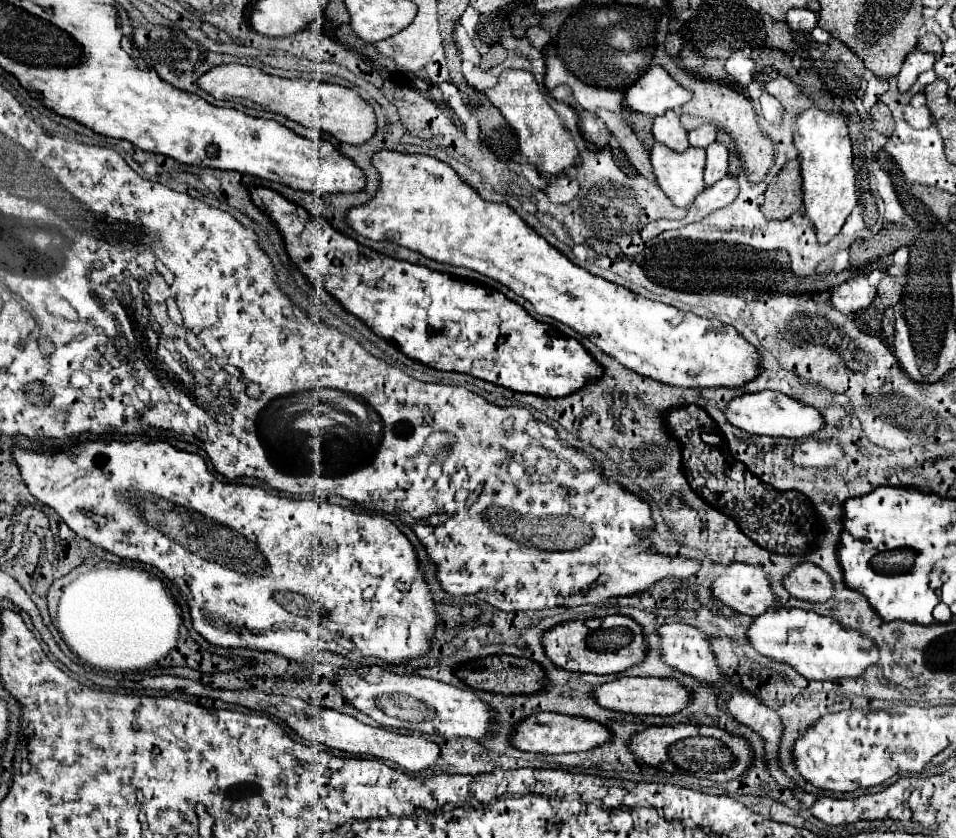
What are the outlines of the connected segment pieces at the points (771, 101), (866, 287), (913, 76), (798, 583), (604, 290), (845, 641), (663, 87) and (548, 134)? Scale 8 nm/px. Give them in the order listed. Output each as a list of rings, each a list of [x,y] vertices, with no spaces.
[[[762,95],[760,105],[762,105],[762,114],[768,121],[774,124],[781,123],[783,107],[777,99],[770,95]]]
[[[864,275],[854,277],[842,285],[836,285],[832,289],[830,303],[844,315],[856,313],[860,309],[866,309],[876,297],[876,289],[868,283]]]
[[[912,51],[912,53],[906,57],[906,61],[904,61],[900,75],[896,77],[896,79],[898,79],[898,89],[900,89],[900,93],[910,91],[912,85],[916,83],[916,79],[918,79],[918,75],[924,73],[924,71],[928,71],[928,69],[932,69],[932,65],[934,65],[934,55],[932,55],[932,53]]]
[[[798,563],[792,573],[782,579],[782,585],[792,597],[808,601],[826,601],[832,593],[832,581],[826,571],[814,563]]]
[[[378,151],[372,157],[372,165],[380,175],[378,195],[374,195],[366,205],[352,207],[350,213],[346,213],[346,223],[358,235],[374,241],[390,239],[438,263],[478,271],[506,285],[516,295],[528,299],[540,315],[572,327],[600,347],[606,355],[650,379],[678,387],[742,387],[758,375],[758,353],[734,327],[724,327],[720,321],[702,319],[672,305],[650,301],[616,283],[588,273],[586,269],[568,261],[568,257],[554,249],[544,237],[530,231],[512,207],[506,203],[488,203],[480,199],[478,193],[466,185],[450,165],[428,155],[404,155],[396,151]]]
[[[778,605],[778,609],[766,609],[766,613],[752,619],[746,637],[760,655],[788,663],[802,677],[814,681],[858,677],[868,665],[878,661],[878,649],[870,637],[840,625],[832,617],[822,617],[814,611],[804,611],[798,607],[786,609],[784,605]]]
[[[650,67],[634,85],[624,93],[624,105],[630,111],[658,117],[668,109],[680,109],[692,99],[692,93],[680,87],[664,67]]]
[[[506,69],[498,77],[498,83],[492,89],[486,89],[484,93],[490,99],[490,103],[500,109],[506,123],[514,129],[514,133],[518,137],[520,153],[530,163],[535,163],[540,167],[542,177],[546,177],[546,175],[556,177],[576,163],[578,149],[576,149],[568,129],[562,125],[562,119],[546,103],[532,73],[522,71],[522,69]]]

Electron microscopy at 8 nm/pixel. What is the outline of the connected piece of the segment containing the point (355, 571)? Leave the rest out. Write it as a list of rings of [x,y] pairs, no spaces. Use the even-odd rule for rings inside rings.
[[[140,439],[136,441],[80,441],[60,453],[50,453],[50,455],[32,453],[20,445],[14,445],[12,455],[14,455],[14,461],[20,469],[22,481],[26,483],[28,491],[38,501],[52,507],[74,533],[78,533],[90,543],[122,559],[134,559],[134,561],[148,563],[160,569],[166,577],[182,577],[192,593],[190,613],[192,613],[194,629],[212,645],[274,651],[294,661],[304,661],[304,657],[312,649],[330,649],[334,653],[346,655],[350,661],[360,661],[364,657],[376,657],[392,665],[398,665],[404,659],[422,657],[430,649],[430,639],[436,629],[436,621],[440,619],[438,613],[434,611],[430,587],[424,581],[424,571],[418,567],[418,559],[416,559],[412,543],[408,541],[404,533],[398,531],[398,527],[390,519],[382,515],[358,515],[346,507],[332,505],[326,501],[288,499],[288,497],[272,495],[260,487],[222,483],[208,471],[206,461],[198,453],[180,451],[166,441],[158,441],[158,443],[144,443]],[[324,627],[334,631],[338,637],[324,637]]]

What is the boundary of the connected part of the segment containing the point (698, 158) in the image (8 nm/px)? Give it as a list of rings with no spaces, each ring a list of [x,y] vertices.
[[[654,143],[650,161],[658,185],[676,207],[692,205],[696,195],[704,191],[704,149],[688,147],[684,153],[676,153],[662,143]]]

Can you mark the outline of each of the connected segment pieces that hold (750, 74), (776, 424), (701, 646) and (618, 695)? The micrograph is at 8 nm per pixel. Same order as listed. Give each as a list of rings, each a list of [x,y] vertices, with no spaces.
[[[742,51],[732,53],[726,59],[726,73],[732,75],[740,85],[748,85],[752,81],[756,73],[756,65],[750,57],[746,57]]]
[[[760,391],[760,393],[744,393],[734,397],[726,409],[724,409],[726,419],[742,429],[748,431],[752,435],[770,435],[770,437],[788,437],[788,439],[802,439],[808,437],[812,433],[816,433],[818,429],[824,427],[822,415],[818,413],[818,409],[808,407],[798,403],[792,397],[784,397],[778,391]]]
[[[668,623],[668,625],[660,625],[656,629],[656,633],[660,635],[660,651],[658,653],[668,667],[672,667],[688,677],[694,677],[698,681],[722,679],[722,673],[718,671],[716,659],[710,653],[710,639],[702,631],[698,631],[696,627],[684,625],[684,623]]]
[[[620,677],[598,685],[592,691],[598,705],[618,713],[630,715],[674,715],[688,703],[688,691],[676,679],[644,679],[644,677]]]

